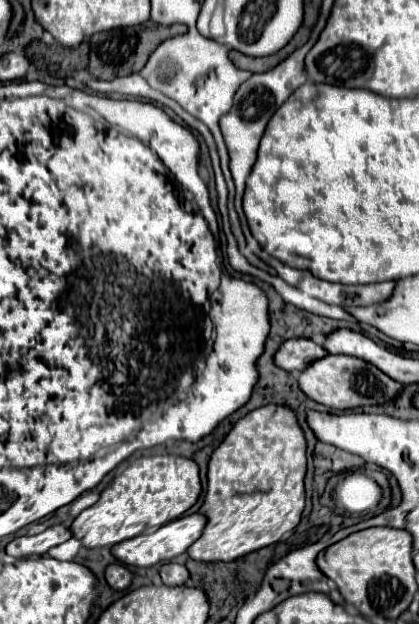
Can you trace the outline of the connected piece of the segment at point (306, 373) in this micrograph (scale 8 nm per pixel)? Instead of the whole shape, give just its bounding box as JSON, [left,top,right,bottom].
[298,356,402,410]

